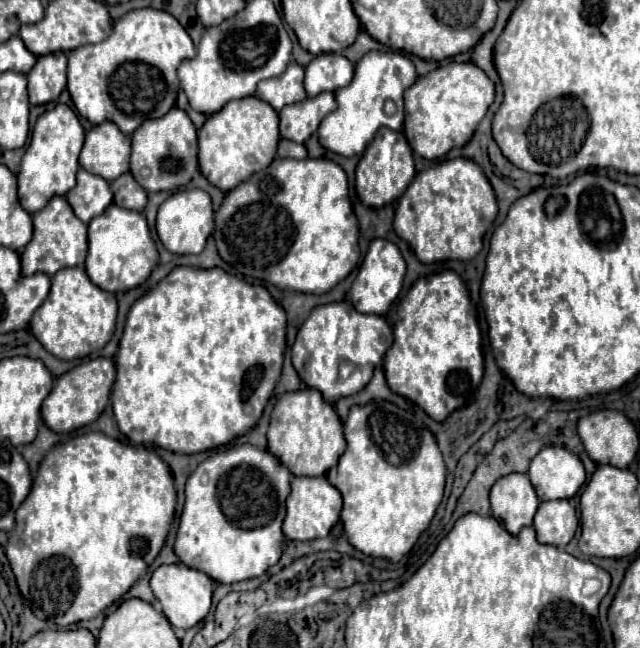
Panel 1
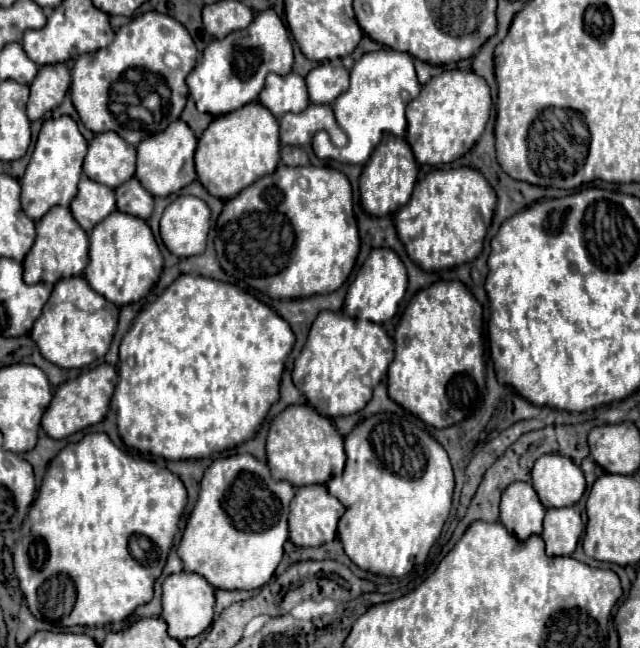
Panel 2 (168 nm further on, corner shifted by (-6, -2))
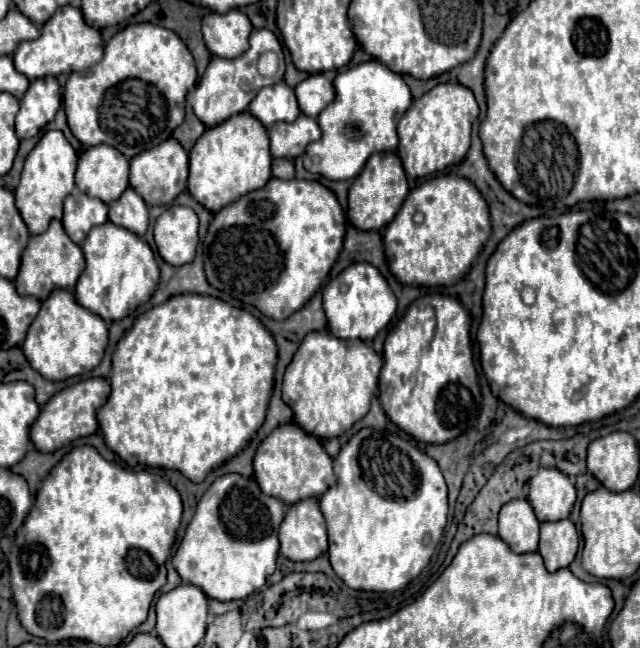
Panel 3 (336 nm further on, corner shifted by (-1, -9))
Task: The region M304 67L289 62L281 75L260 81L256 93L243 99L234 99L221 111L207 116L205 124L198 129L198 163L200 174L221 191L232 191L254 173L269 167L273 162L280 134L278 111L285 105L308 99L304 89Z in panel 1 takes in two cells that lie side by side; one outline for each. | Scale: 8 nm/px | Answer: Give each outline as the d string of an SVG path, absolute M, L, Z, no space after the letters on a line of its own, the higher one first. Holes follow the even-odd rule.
M289 62L281 75L260 81L254 94L271 105L275 112L281 111L281 108L285 105L308 99L304 89L304 74L304 67Z
M253 94L234 99L221 111L207 116L205 124L198 129L198 163L200 174L221 191L232 191L254 173L269 167L273 162L280 134L278 112Z

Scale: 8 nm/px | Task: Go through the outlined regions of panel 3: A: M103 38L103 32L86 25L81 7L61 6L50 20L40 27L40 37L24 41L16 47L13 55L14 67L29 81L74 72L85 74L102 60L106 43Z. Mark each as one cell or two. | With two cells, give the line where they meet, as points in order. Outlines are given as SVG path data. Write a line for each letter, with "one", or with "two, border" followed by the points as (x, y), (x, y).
A: one

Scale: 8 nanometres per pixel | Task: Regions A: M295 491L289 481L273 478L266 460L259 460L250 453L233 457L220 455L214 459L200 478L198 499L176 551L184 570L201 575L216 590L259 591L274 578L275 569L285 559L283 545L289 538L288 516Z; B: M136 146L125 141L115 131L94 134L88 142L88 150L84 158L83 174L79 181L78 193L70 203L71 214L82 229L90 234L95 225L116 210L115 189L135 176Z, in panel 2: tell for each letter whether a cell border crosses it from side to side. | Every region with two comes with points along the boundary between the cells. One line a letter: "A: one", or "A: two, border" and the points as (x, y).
A: one
B: two, border (83, 174), (99, 182), (114, 189)

